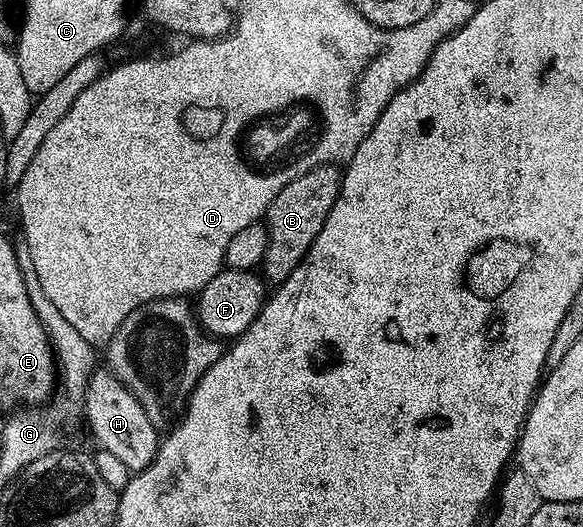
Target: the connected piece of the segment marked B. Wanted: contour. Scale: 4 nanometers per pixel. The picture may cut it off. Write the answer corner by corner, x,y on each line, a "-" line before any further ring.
337,164
317,165
306,173
299,173
296,179
282,188
276,199
272,199
264,218
267,243
260,266
267,282
286,281
288,275
296,271
304,255
308,255
308,247
312,247
316,235
320,235
324,219
328,219
328,211
332,211
332,203
336,203
336,195
342,186
342,174
343,170

